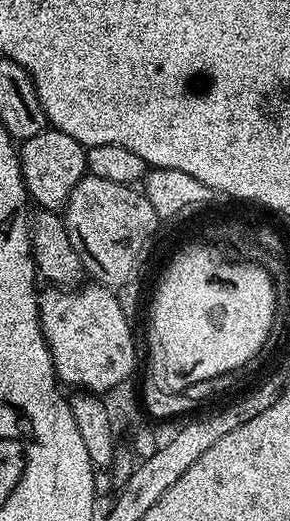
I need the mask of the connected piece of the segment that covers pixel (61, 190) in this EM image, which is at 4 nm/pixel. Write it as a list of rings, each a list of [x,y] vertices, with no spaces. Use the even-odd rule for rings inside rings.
[[[52,129],[35,133],[35,137],[20,144],[21,175],[25,179],[30,200],[34,204],[37,202],[40,210],[64,212],[71,189],[75,189],[75,185],[79,185],[81,178],[87,174],[85,153],[86,148],[75,141],[75,137],[67,137],[67,133]]]

